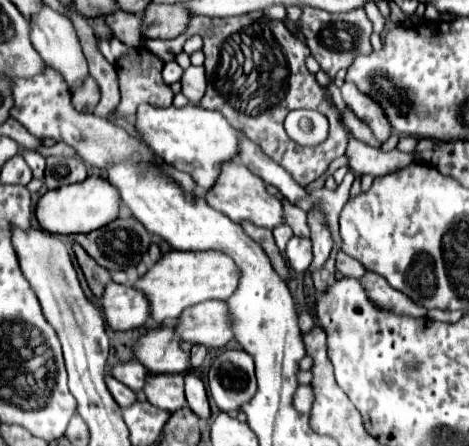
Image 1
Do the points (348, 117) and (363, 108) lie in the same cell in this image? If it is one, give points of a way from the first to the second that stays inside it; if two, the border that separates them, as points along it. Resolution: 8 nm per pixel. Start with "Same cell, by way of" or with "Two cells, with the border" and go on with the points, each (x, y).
Two cells, with the border (348, 108), (371, 128), (376, 140), (379, 140), (382, 144)

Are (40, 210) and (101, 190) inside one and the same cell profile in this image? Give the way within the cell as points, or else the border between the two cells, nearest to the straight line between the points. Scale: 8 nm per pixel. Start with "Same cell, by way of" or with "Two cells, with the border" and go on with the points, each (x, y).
Same cell, by way of (70, 213)

